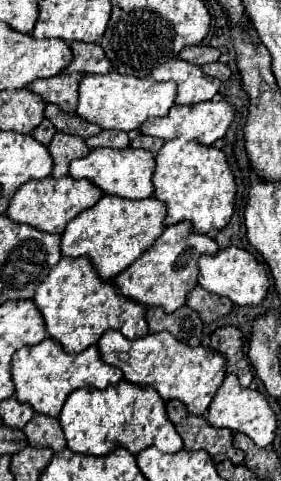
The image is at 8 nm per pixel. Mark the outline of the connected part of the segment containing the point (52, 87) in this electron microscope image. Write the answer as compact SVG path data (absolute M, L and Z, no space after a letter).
M60 73L50 79L36 79L28 89L38 93L46 103L56 103L62 111L76 111L78 105L78 85L80 85L80 73L78 75L66 75Z

